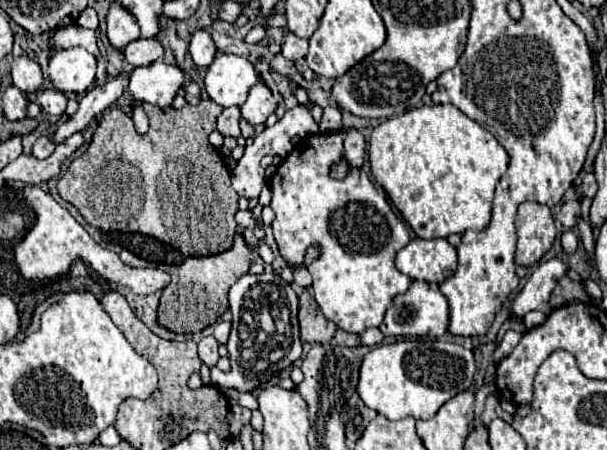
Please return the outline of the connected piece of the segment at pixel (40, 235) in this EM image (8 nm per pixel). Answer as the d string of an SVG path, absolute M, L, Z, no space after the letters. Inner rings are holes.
M26 186L22 190L22 198L34 208L36 212L36 224L34 228L24 236L24 240L16 246L16 264L20 268L20 274L30 281L50 281L65 275L70 270L72 262L76 258L86 260L86 264L92 266L94 272L104 276L106 280L114 284L126 286L130 292L138 296L152 294L156 290L162 290L170 284L170 276L158 268L132 268L124 264L116 252L106 250L94 242L94 238L72 218L68 210L64 210L50 194L46 194L40 186Z

